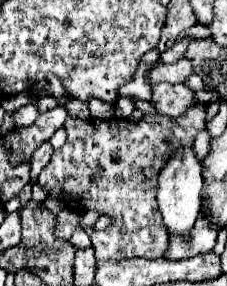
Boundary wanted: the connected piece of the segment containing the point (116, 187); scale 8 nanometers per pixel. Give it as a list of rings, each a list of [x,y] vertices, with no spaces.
[[[205,106],[193,108],[189,116],[179,116],[177,120],[169,120],[169,116],[143,116],[137,122],[127,122],[123,118],[111,118],[111,120],[97,120],[97,118],[67,118],[65,132],[67,142],[61,150],[53,152],[49,164],[41,170],[37,182],[49,190],[51,196],[57,196],[71,208],[71,200],[83,202],[83,210],[95,210],[107,216],[113,216],[113,226],[95,232],[91,236],[93,250],[97,262],[109,262],[109,260],[125,260],[125,258],[161,258],[169,248],[169,234],[163,224],[161,212],[157,208],[157,176],[161,168],[167,164],[173,152],[177,148],[191,148],[195,136],[205,128]]]

